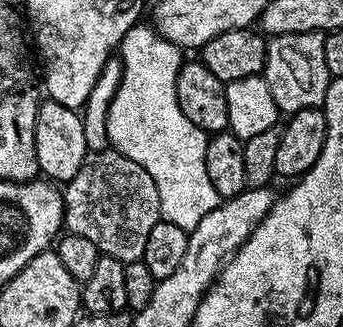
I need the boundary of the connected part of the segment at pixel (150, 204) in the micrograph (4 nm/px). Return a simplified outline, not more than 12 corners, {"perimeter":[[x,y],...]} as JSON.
{"perimeter":[[113,148],[65,183],[65,229],[141,259],[156,180]]}

